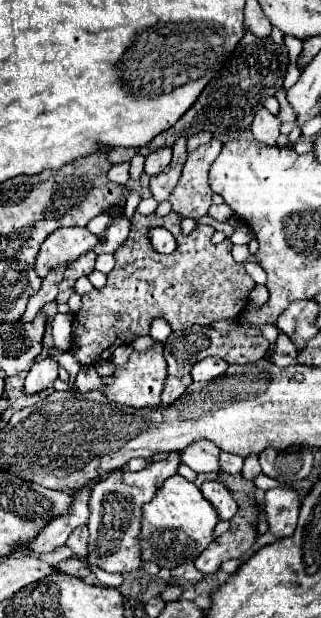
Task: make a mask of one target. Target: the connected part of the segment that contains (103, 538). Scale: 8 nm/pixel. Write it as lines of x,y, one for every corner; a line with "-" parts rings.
169,453
165,461
157,461
147,465
145,469
131,473
111,473
107,479
99,481
93,487
93,495
89,501
91,517
89,517
89,563
101,567
107,573
127,573
139,569
141,547
139,547
139,531
141,531
141,505
149,503
157,491
157,487
171,475
177,473
181,463
181,453

